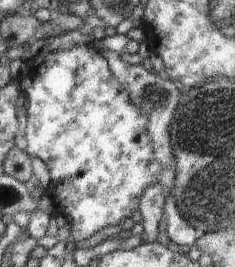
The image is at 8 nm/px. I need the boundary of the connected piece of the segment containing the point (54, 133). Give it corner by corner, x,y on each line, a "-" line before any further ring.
75,45
72,49
53,52
46,49
36,57
29,56
18,80
26,100
26,151
47,165
54,197
71,223
75,241
90,239
96,231
131,217
139,208
144,190
159,183
161,165
153,152
146,116
131,102
127,89
116,79
106,58
92,45

